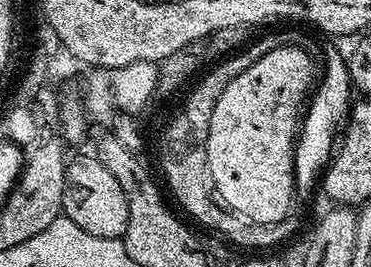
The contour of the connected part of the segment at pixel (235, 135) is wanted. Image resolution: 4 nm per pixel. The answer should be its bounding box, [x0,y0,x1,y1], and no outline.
[208,46,312,224]

